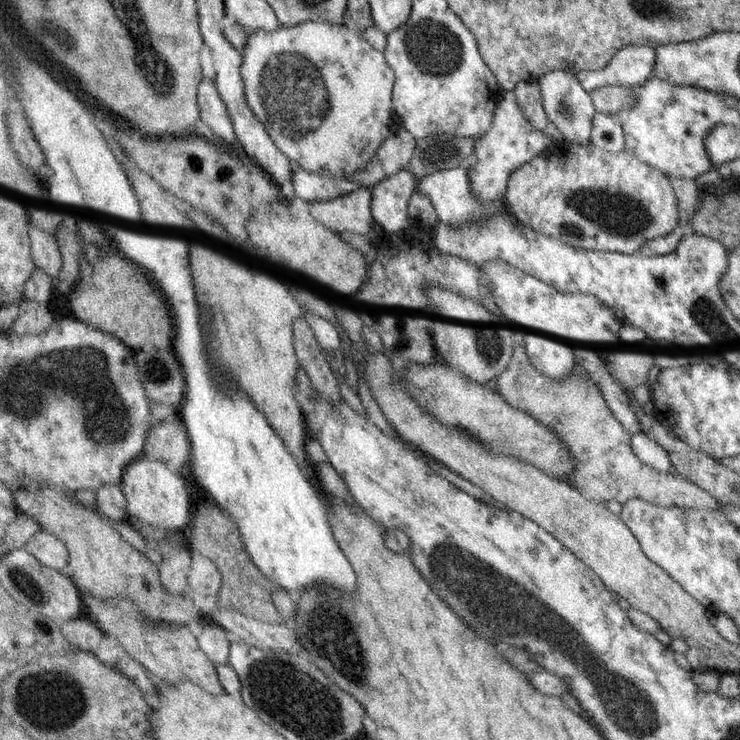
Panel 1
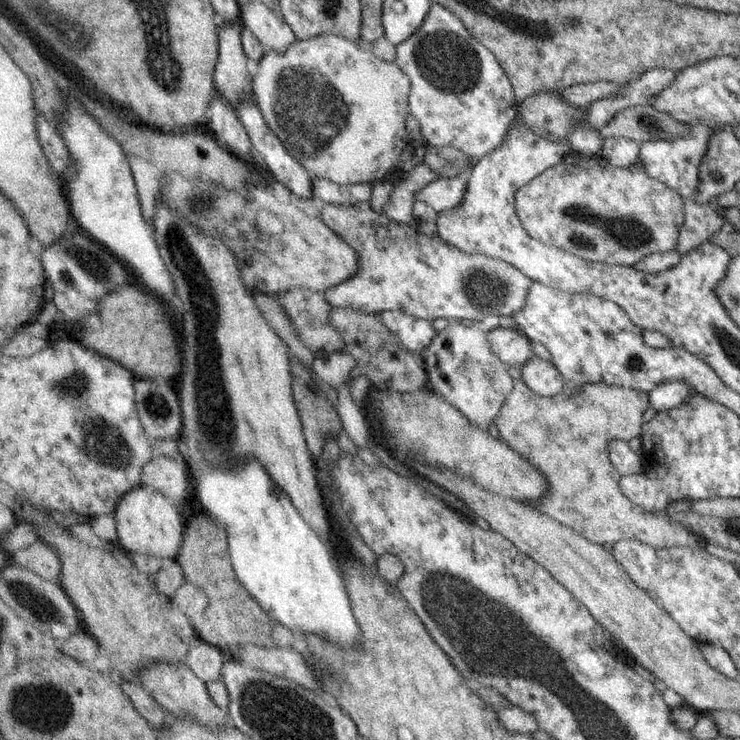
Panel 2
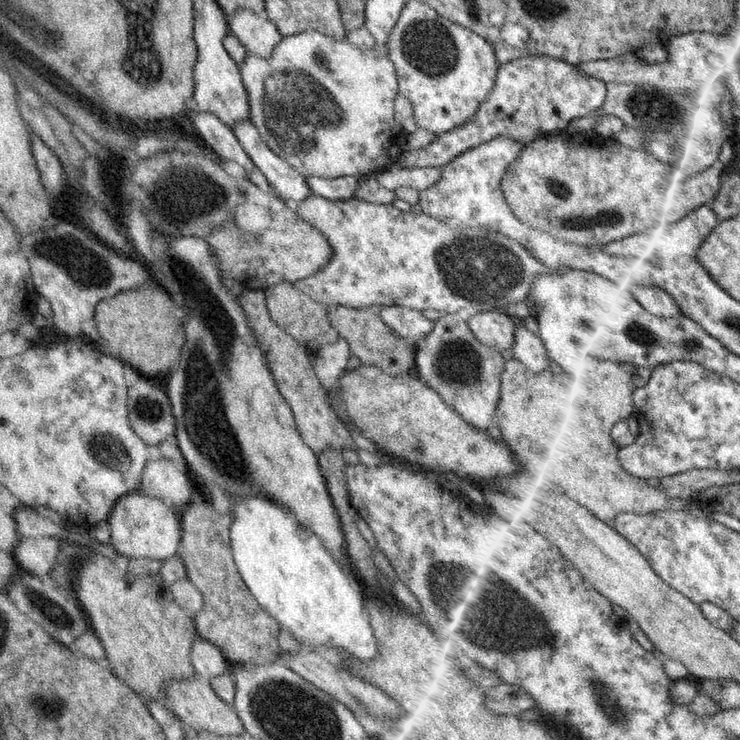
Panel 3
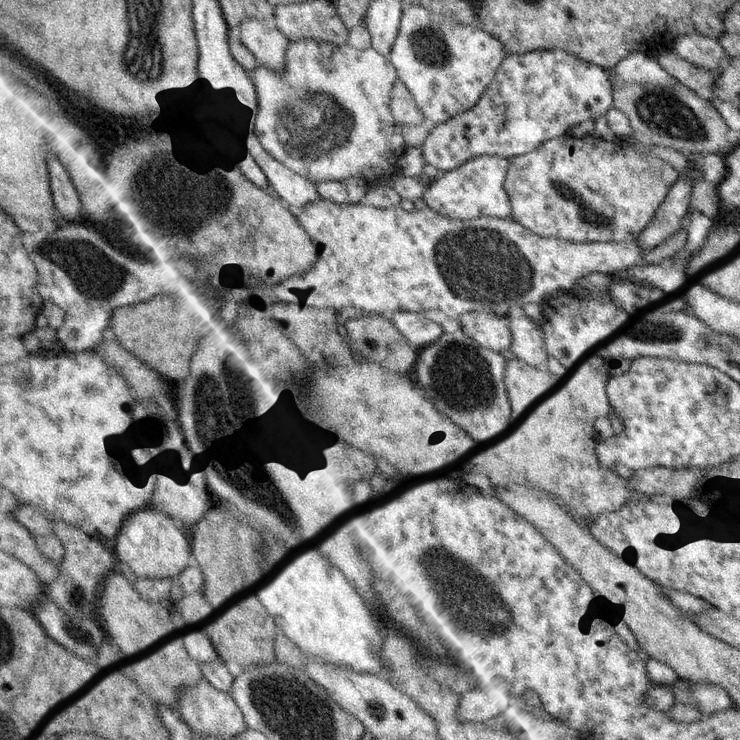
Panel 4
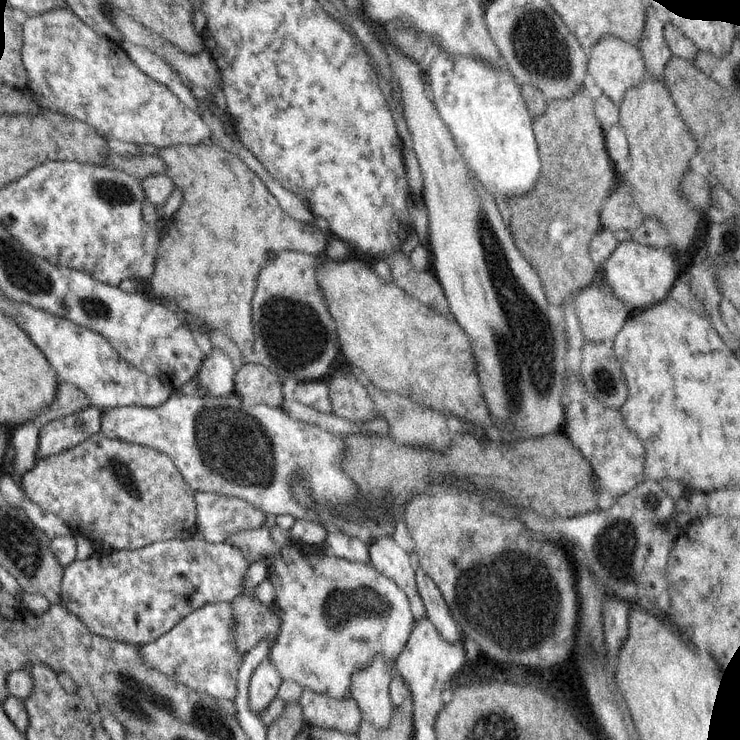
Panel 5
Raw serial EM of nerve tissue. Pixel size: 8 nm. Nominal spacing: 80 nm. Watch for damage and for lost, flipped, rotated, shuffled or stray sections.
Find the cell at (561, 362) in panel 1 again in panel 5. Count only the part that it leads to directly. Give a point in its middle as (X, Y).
(213, 377)

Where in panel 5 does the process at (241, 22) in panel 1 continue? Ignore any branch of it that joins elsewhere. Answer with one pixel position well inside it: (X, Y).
(368, 685)

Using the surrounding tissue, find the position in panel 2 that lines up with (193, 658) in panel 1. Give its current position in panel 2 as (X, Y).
(184, 672)

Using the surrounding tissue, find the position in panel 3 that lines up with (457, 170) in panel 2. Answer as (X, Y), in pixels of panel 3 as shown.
(445, 155)

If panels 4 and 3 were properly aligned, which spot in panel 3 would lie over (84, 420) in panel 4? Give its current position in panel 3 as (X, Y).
(74, 415)

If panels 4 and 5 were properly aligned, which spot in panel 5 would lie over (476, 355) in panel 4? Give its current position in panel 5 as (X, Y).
(266, 359)

